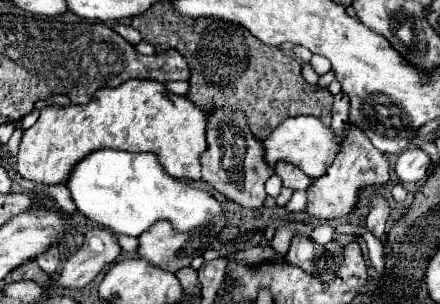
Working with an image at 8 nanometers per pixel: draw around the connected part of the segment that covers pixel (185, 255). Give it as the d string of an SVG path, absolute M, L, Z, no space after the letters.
M221 217L221 219L213 221L209 227L205 225L205 227L201 227L201 229L195 229L193 233L175 233L173 227L171 227L167 221L157 221L151 229L147 229L145 233L141 233L141 235L137 237L137 241L139 241L137 257L149 261L151 265L155 265L155 267L159 267L159 269L163 269L163 271L175 273L177 269L187 267L187 265L193 261L193 257L203 255L203 253L209 249L211 241L213 241L213 239L219 235L219 231L225 227L225 223L227 223L227 221Z

